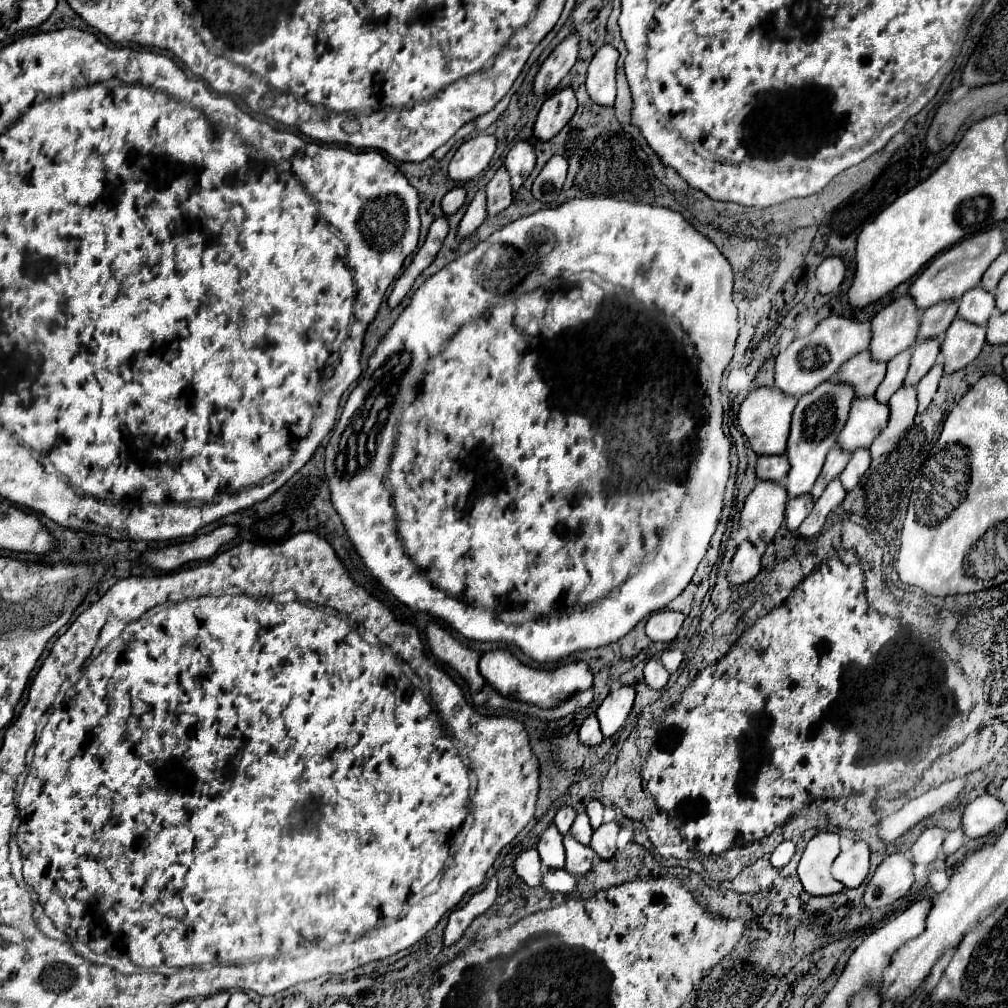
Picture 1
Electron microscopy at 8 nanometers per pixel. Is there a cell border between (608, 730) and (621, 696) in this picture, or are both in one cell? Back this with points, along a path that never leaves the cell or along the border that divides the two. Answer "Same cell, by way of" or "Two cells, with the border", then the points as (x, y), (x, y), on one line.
Same cell, by way of (611, 713)

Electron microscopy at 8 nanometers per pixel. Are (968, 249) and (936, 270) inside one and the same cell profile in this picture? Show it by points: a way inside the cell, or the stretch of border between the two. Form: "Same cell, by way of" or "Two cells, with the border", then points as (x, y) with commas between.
Same cell, by way of (952, 257)

